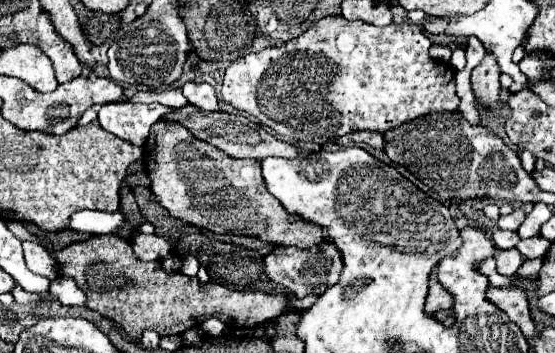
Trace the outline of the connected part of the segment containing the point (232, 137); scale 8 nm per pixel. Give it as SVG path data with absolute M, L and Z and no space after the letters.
M185 105L181 109L177 109L175 113L167 113L165 115L167 121L179 121L181 125L185 125L197 139L203 139L211 145L215 145L217 149L225 151L229 157L237 157L237 159L259 159L263 161L265 157L287 157L287 159L295 159L299 157L299 149L287 141L281 141L277 137L268 134L257 121L245 117L245 115L231 115L231 113L223 113L223 111L203 111L195 105Z

